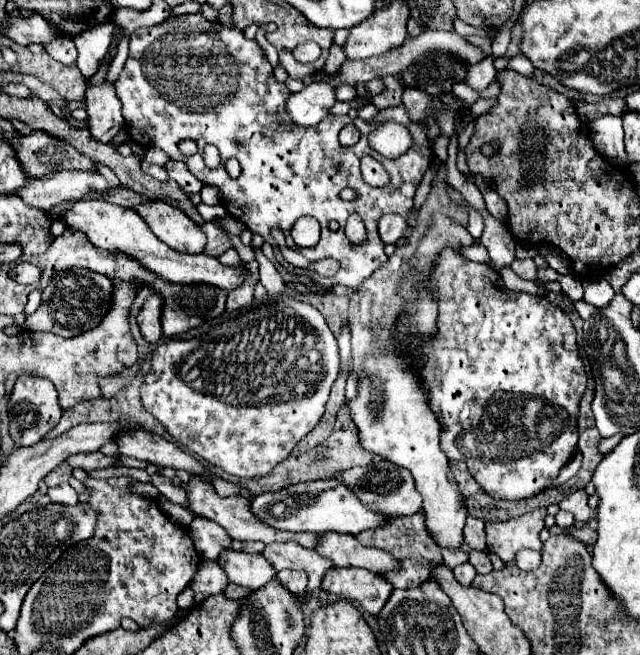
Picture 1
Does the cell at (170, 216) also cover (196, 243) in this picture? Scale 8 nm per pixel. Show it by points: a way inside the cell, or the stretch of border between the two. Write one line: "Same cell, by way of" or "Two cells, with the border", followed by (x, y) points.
Same cell, by way of (180, 232)

